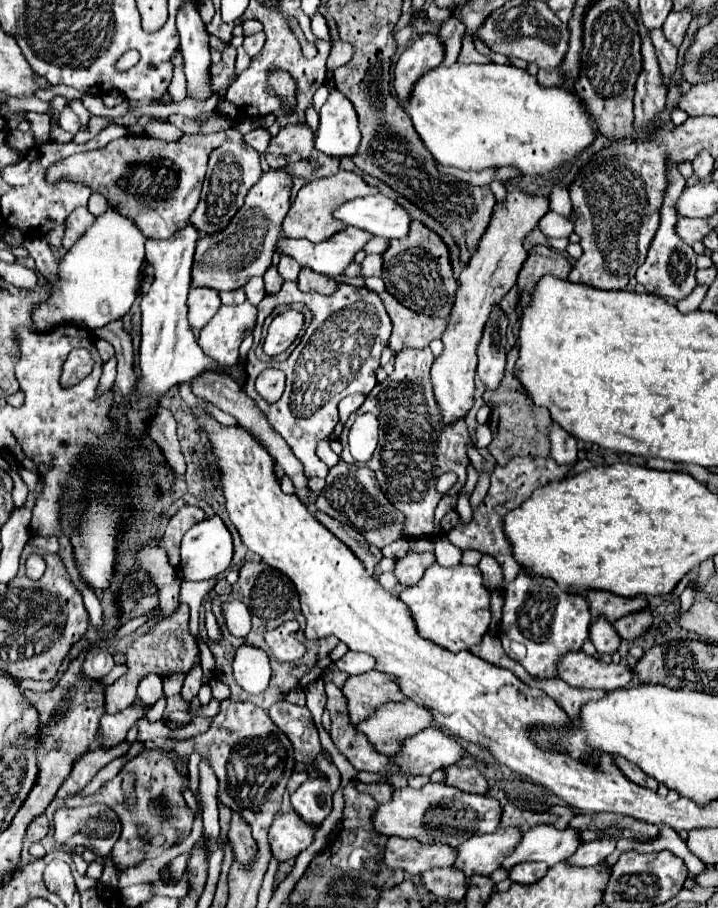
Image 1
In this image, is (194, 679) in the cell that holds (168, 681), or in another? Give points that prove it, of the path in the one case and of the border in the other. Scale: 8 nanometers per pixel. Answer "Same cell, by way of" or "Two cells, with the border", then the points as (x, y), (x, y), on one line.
Two cells, with the border (181, 693), (181, 688), (185, 683), (186, 673)

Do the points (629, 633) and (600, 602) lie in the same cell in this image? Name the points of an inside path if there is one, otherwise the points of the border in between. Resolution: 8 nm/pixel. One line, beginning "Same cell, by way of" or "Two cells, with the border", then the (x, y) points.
Two cells, with the border (613, 623), (619, 620), (619, 618), (622, 618), (625, 614), (636, 613), (636, 611), (645, 609), (649, 606)

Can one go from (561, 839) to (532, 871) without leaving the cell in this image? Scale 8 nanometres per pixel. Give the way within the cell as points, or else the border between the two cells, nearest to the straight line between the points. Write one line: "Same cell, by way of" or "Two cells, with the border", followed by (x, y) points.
Two cells, with the border (508, 871), (512, 869), (513, 866), (516, 866), (518, 863), (532, 861), (545, 863), (548, 867)

